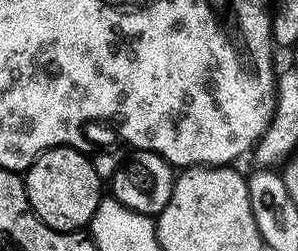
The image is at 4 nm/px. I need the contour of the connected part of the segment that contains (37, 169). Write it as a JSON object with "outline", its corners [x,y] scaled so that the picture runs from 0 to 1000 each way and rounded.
{"outline":[[[248,582],[151,598],[81,681],[77,705],[91,797],[144,892],[188,916],[258,924],[309,888],[346,785],[346,717],[319,685],[309,625],[295,610]]]}

